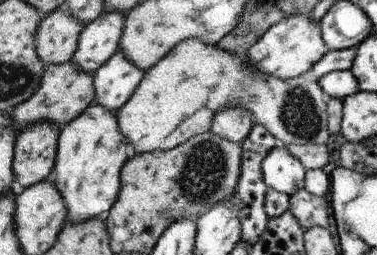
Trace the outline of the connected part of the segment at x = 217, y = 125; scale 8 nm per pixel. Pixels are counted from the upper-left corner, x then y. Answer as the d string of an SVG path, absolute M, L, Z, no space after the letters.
M229 106L229 108L223 108L217 112L209 132L223 137L225 140L243 144L254 127L255 122L249 110L245 110L241 106Z

